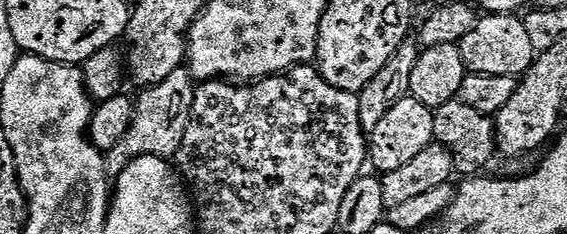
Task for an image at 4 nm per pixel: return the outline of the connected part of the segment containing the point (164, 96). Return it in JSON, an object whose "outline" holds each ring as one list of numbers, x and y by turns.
{"outline":[[183,65,165,80,159,81,159,85,146,87,140,94,133,104,133,120,127,133,123,133,123,141,119,141,119,145,115,145,115,149,107,153,107,171,110,176,120,175,131,160,144,155,160,159,176,156,183,141,183,133,189,124,187,116,193,108,195,80,188,66]]}

